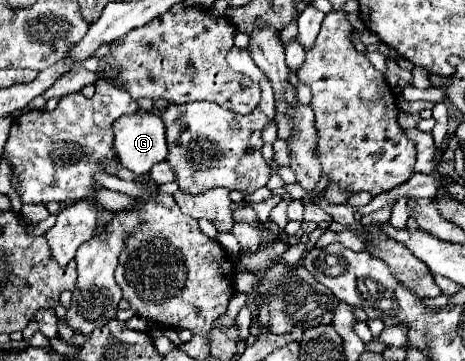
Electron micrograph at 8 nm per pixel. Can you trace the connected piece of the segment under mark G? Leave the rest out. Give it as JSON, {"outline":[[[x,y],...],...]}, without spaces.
{"outline":[[[132,114],[122,116],[114,122],[114,156],[118,156],[118,162],[132,170],[134,174],[146,174],[150,168],[162,160],[166,160],[168,148],[164,138],[164,124],[154,114]]]}

